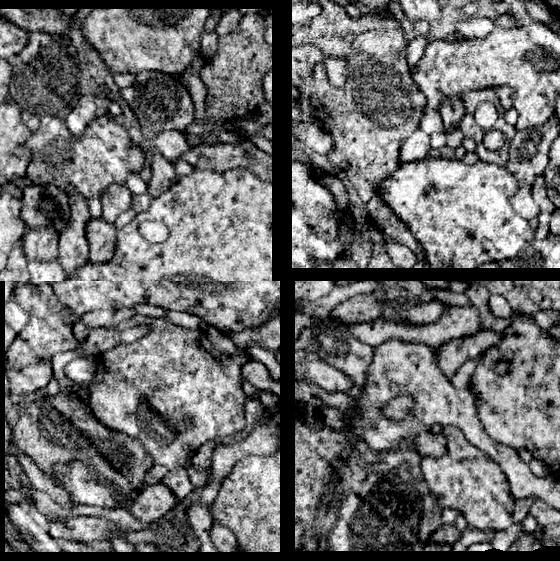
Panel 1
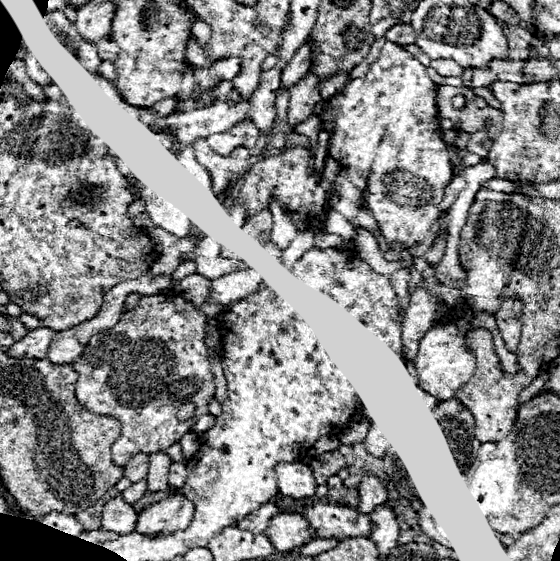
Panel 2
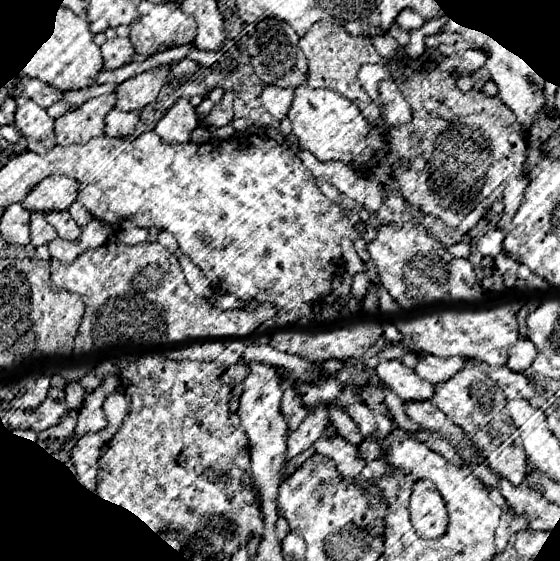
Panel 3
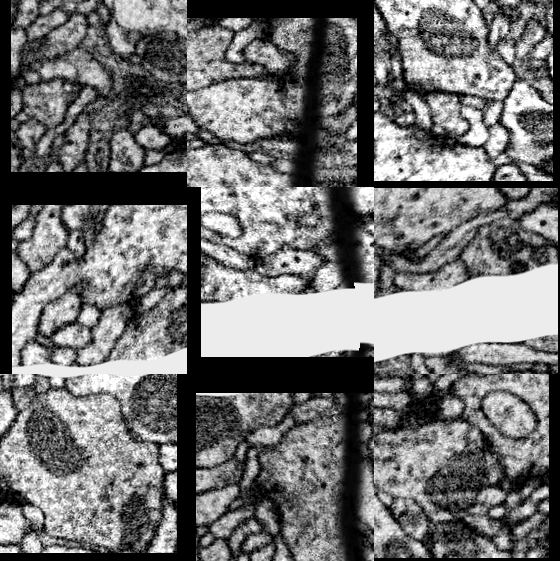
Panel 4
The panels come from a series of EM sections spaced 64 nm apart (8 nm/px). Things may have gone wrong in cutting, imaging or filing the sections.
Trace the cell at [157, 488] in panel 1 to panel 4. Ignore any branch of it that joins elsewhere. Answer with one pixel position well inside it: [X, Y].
[203, 509]

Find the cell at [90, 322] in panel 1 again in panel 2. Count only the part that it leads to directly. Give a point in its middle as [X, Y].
[190, 444]

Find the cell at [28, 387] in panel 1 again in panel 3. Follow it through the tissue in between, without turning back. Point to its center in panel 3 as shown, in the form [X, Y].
[14, 227]

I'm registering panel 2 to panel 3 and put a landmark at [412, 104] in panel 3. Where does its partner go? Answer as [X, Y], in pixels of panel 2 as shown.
[524, 317]

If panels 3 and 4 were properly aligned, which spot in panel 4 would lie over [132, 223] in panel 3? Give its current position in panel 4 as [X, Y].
[141, 293]

